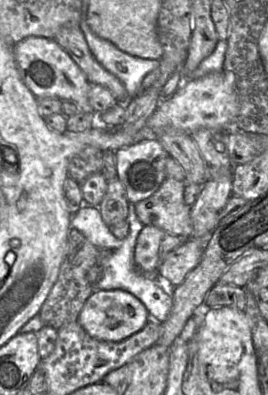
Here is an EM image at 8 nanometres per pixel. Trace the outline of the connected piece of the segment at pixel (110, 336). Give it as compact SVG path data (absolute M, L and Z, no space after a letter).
M94 290L86 300L78 322L93 338L119 342L140 331L150 320L145 305L131 293L121 290Z

